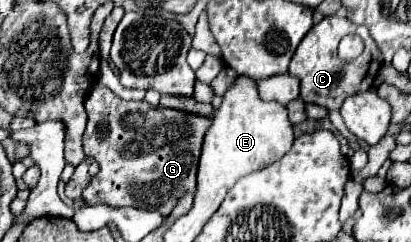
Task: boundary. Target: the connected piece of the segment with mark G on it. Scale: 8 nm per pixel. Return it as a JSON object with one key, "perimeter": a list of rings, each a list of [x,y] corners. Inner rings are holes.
{"perimeter":[[[95,87],[85,101],[85,109],[89,121],[83,133],[83,149],[99,163],[99,173],[83,189],[87,205],[135,205],[157,209],[163,217],[169,217],[185,193],[195,193],[203,135],[211,117],[153,107],[147,101],[125,101],[105,87]]]}

